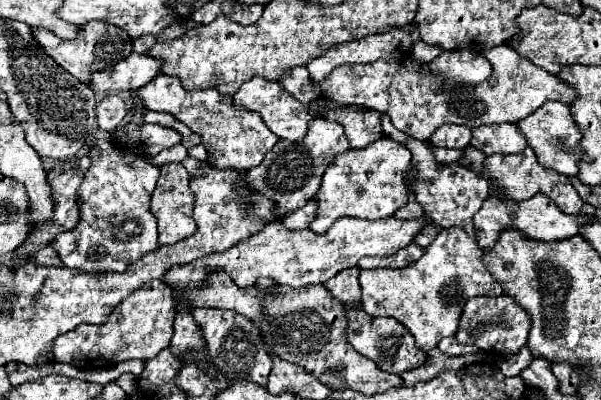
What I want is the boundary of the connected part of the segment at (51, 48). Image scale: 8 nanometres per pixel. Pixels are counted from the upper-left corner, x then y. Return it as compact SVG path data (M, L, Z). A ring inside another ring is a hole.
M90 21L88 25L82 27L82 31L78 33L78 37L76 39L70 39L70 41L58 39L54 33L48 33L46 29L38 29L38 27L32 27L32 35L34 35L36 43L62 69L66 69L70 75L74 75L82 83L88 83L88 77L94 71L110 69L112 65L116 65L118 61L122 61L124 57L128 57L132 53L132 39L128 37L128 33L124 33L124 29L118 29L116 25L108 25L104 21Z

